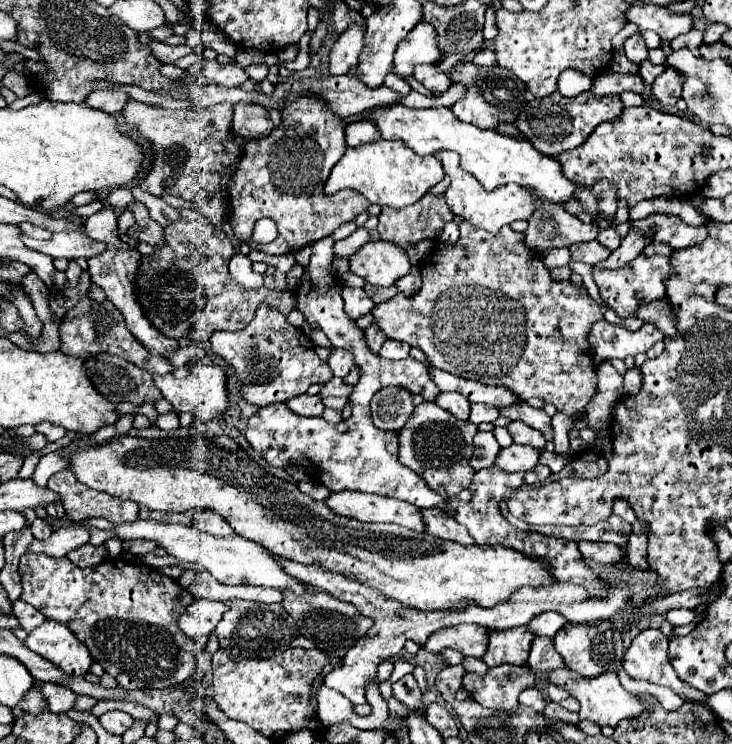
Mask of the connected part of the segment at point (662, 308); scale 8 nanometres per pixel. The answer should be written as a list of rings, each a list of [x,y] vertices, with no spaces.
[[[666,298],[660,302],[644,302],[644,306],[636,310],[636,318],[640,318],[644,324],[654,324],[666,338],[676,338],[678,334],[674,310]]]

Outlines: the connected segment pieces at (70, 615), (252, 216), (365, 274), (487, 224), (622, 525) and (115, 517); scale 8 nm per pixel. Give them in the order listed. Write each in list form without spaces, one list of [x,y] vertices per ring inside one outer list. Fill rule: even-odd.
[[[26,552],[20,558],[20,576],[22,576],[20,600],[40,610],[46,618],[64,622],[78,636],[78,640],[86,644],[92,658],[100,662],[102,668],[112,678],[116,678],[118,686],[126,684],[122,686],[126,690],[168,688],[168,686],[186,682],[194,672],[196,656],[200,648],[176,624],[178,616],[192,602],[192,596],[176,580],[164,574],[158,574],[150,566],[144,566],[144,564],[138,566],[118,558],[106,560],[96,568],[78,568],[68,558],[52,558],[52,556],[30,554],[30,552]]]
[[[316,94],[288,96],[288,104],[280,110],[284,122],[264,138],[246,142],[242,162],[228,184],[228,224],[240,242],[246,242],[252,250],[268,254],[298,252],[320,238],[330,236],[340,224],[354,220],[368,208],[368,200],[356,190],[340,190],[336,194],[324,194],[322,186],[332,166],[342,158],[346,150],[346,124],[334,114],[324,100]],[[258,218],[272,218],[278,226],[278,238],[270,244],[252,242],[252,228]]]
[[[384,240],[364,244],[348,260],[350,272],[362,276],[368,284],[374,286],[392,286],[410,270],[410,262],[404,248]]]
[[[438,152],[434,156],[440,158],[446,176],[450,176],[450,186],[446,188],[444,198],[448,202],[452,214],[466,218],[474,226],[484,228],[492,234],[500,232],[502,226],[512,224],[514,220],[528,220],[532,216],[534,202],[532,202],[532,196],[522,186],[498,186],[498,190],[488,192],[480,186],[480,182],[476,182],[476,178],[472,174],[468,174],[460,168],[460,156],[456,152]]]
[[[612,514],[608,520],[598,522],[594,526],[554,526],[554,530],[550,530],[550,534],[566,538],[566,540],[600,540],[600,542],[612,542],[616,546],[624,546],[628,536],[632,532],[632,526],[620,518],[620,516]]]
[[[70,468],[56,472],[48,480],[48,488],[60,494],[70,520],[106,518],[110,522],[132,522],[138,518],[138,504],[132,500],[120,500],[106,492],[96,492],[84,486]]]

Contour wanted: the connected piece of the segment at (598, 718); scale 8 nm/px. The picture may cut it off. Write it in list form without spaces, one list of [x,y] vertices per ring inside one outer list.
[[[564,668],[564,670],[552,670],[548,674],[548,680],[556,684],[558,688],[566,690],[570,696],[574,696],[580,702],[580,720],[596,722],[600,728],[604,726],[616,726],[624,718],[636,718],[644,712],[644,706],[638,702],[636,696],[624,690],[616,674],[600,674],[600,678],[580,678],[580,674]]]

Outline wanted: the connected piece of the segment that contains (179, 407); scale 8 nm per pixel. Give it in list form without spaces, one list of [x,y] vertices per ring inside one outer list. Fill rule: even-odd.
[[[196,364],[186,378],[176,378],[174,374],[168,376],[160,376],[154,374],[154,384],[156,388],[162,392],[162,396],[174,406],[174,412],[192,412],[196,416],[198,422],[208,422],[214,416],[222,414],[228,406],[228,398],[226,398],[226,374],[224,368],[220,366],[210,366],[210,364]]]

